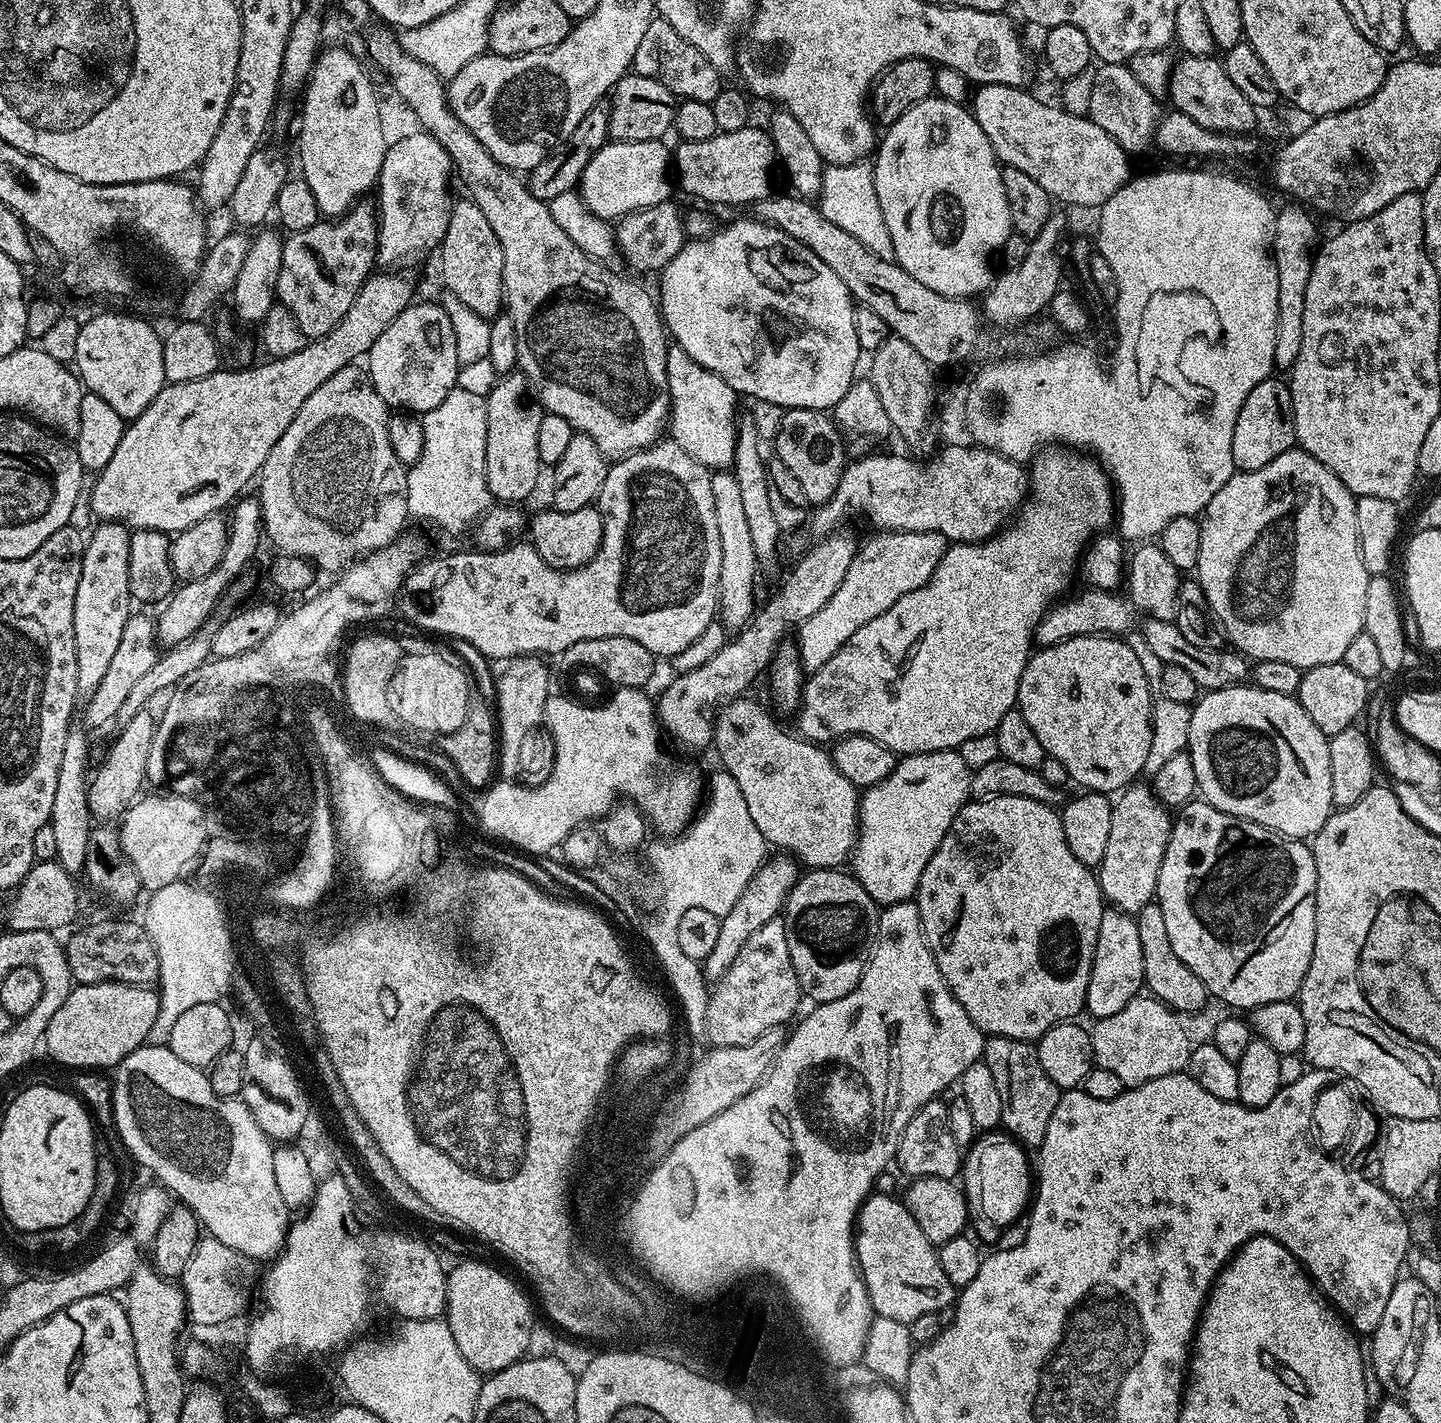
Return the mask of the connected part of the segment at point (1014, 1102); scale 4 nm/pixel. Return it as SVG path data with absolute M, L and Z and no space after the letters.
M988 1036L984 1042L982 1063L990 1066L990 1074L994 1074L1002 1098L1000 1122L1003 1131L1025 1149L1039 1149L1046 1138L1046 1126L1050 1126L1050 1118L1054 1118L1054 1106L1058 1106L1062 1090L1046 1078L1046 1070L1042 1070L1042 1062L1038 1062L1035 1047L1026 1040Z

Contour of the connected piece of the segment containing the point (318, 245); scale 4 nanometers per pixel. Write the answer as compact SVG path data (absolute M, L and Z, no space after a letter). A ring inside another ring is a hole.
M357 202L342 216L321 219L310 230L293 232L284 240L282 274L278 274L276 298L294 314L302 334L325 336L350 310L360 288L373 275L378 242L378 212L368 202Z

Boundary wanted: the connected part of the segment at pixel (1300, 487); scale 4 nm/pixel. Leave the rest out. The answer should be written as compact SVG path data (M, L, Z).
M1294 446L1262 470L1232 473L1199 517L1202 550L1195 579L1200 581L1227 643L1249 661L1290 662L1302 670L1339 664L1353 638L1364 630L1369 574L1362 562L1356 497L1318 458Z

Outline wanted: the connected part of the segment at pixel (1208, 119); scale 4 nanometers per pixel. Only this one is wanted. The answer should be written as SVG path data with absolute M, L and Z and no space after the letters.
M1181 55L1173 63L1169 74L1167 99L1172 99L1171 107L1177 112L1186 114L1186 118L1194 118L1198 126L1206 126L1206 130L1226 132L1229 134L1248 134L1256 124L1258 109L1230 82L1230 74L1226 74L1223 63L1215 55L1186 56Z

